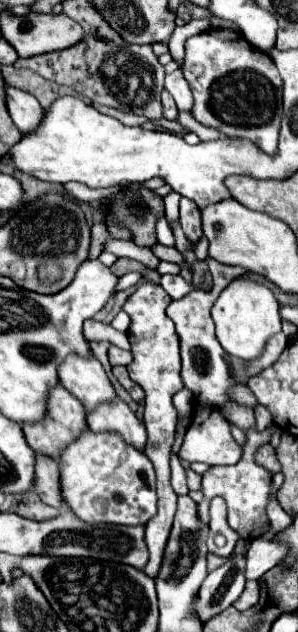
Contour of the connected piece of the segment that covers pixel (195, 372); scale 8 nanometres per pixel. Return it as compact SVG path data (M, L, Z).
M209 256L205 261L209 261L208 268L213 277L213 290L211 292L191 292L183 296L181 300L173 300L167 306L167 316L175 322L177 334L181 340L183 384L185 388L193 392L197 406L203 406L203 410L191 418L191 424L187 428L187 434L179 450L179 458L187 462L203 462L209 466L221 466L221 464L235 464L241 458L243 448L231 436L231 422L223 416L223 406L231 400L229 390L237 386L237 380L229 372L229 362L225 360L229 358L227 352L221 348L221 344L215 338L215 324L211 318L211 308L217 296L232 280L248 272L243 268L223 265Z

